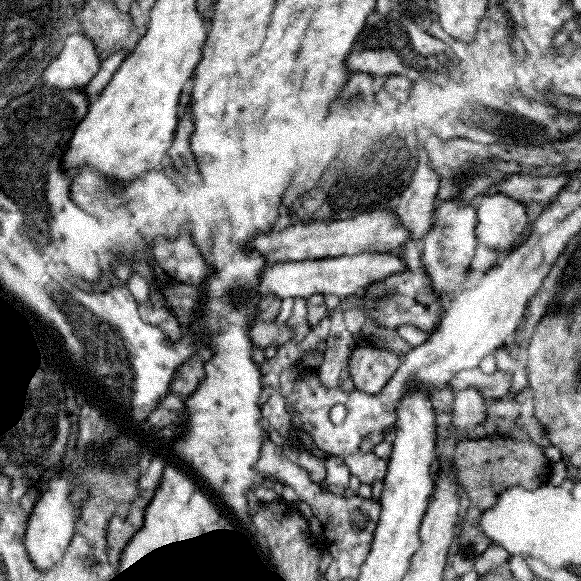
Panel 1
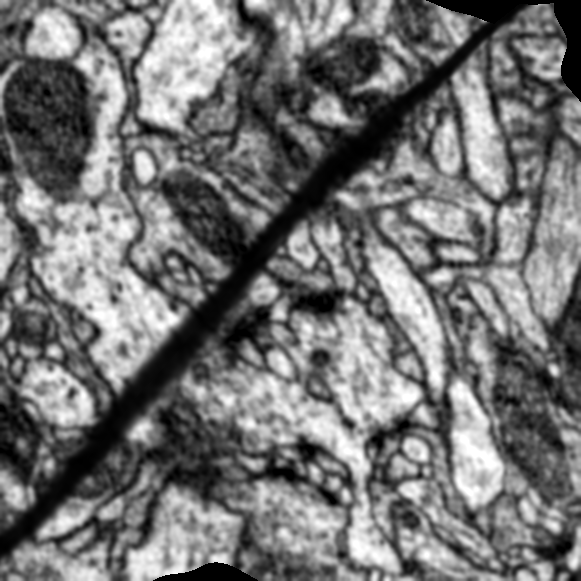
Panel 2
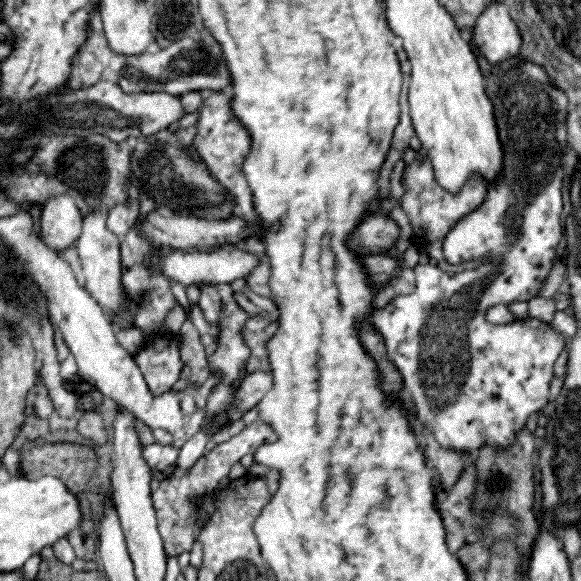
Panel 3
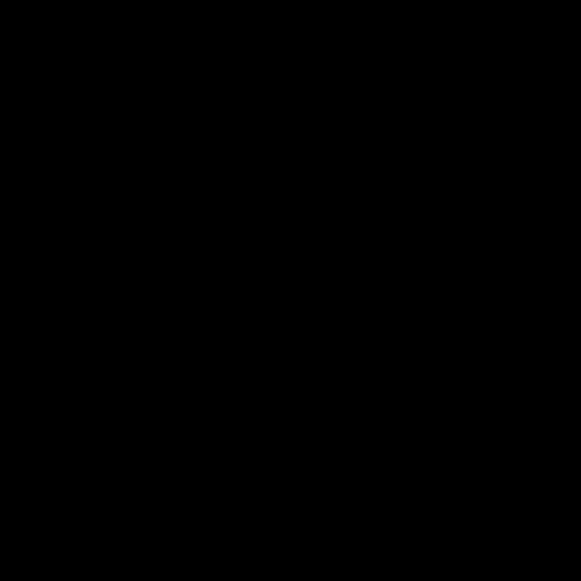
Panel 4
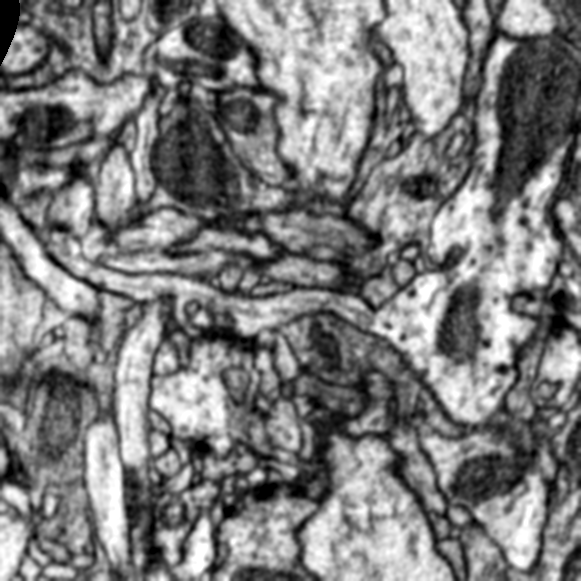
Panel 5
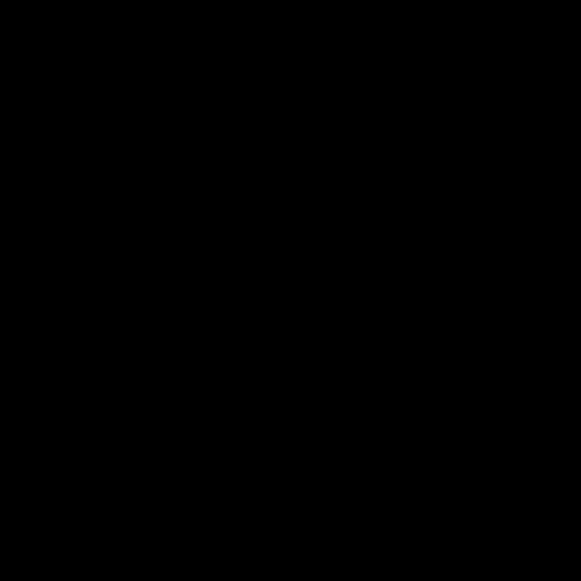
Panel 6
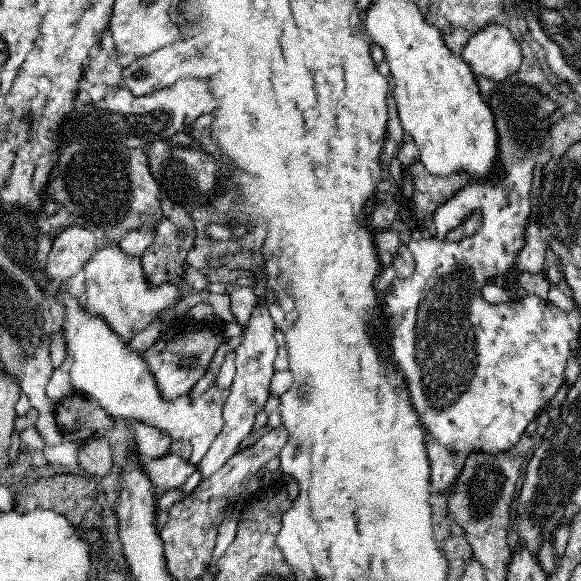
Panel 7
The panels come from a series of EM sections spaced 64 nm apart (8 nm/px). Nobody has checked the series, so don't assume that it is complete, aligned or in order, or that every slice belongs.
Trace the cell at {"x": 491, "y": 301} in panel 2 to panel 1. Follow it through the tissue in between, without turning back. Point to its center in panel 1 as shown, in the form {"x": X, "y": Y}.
{"x": 468, "y": 404}

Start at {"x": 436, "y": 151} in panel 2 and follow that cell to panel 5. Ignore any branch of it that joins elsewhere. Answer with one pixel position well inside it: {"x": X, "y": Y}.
{"x": 115, "y": 186}

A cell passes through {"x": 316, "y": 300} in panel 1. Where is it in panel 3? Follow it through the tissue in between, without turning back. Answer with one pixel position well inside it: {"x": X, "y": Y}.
{"x": 211, "y": 302}

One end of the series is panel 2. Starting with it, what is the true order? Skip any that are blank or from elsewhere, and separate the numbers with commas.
2, 5, 1, 3, 7

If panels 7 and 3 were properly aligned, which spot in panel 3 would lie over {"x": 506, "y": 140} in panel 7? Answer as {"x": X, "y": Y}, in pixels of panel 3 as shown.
{"x": 521, "y": 149}

